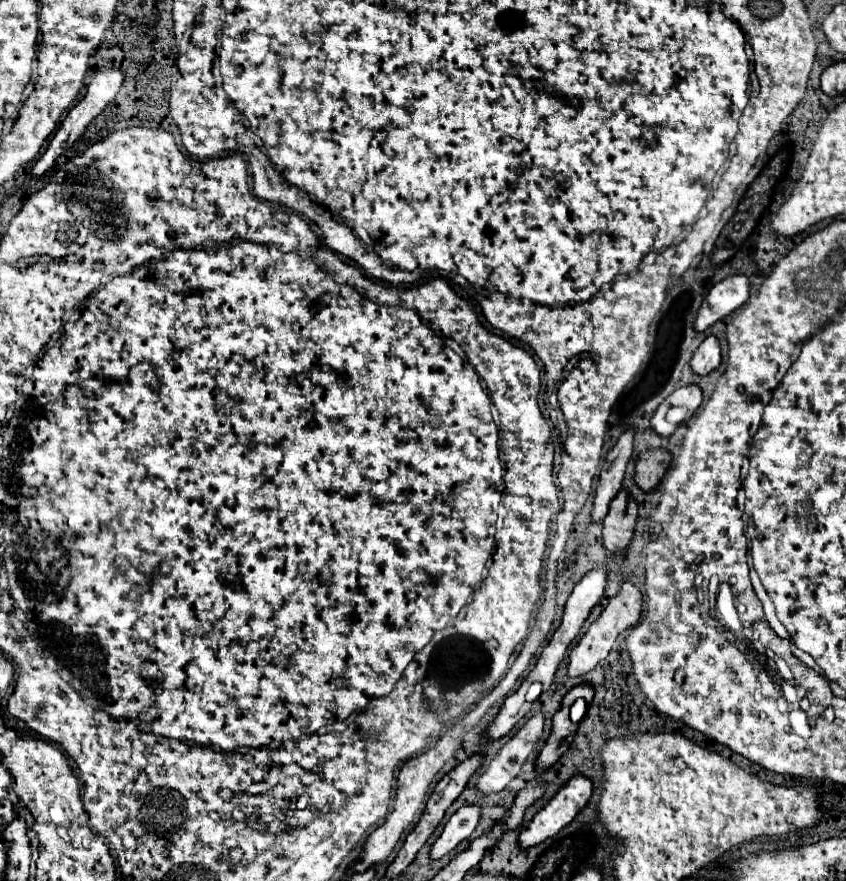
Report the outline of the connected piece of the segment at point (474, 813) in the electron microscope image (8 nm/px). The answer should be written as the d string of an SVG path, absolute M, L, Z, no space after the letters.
M467 804L463 808L459 808L451 818L449 822L445 824L441 836L437 838L437 842L433 844L431 848L431 858L437 860L437 858L443 858L445 854L449 854L459 842L463 842L465 838L469 838L477 824L479 824L479 818L481 818L481 806L477 804Z

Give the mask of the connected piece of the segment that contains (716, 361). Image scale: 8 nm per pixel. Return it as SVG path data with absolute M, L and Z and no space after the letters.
M707 336L699 348L695 350L693 358L691 358L691 368L697 374L709 374L711 370L715 370L721 364L721 348L719 348L719 340L715 336Z

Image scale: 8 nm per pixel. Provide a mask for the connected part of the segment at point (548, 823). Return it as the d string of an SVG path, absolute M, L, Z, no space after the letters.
M573 776L529 822L521 832L519 842L523 848L535 846L545 838L555 836L563 826L567 826L577 812L589 802L593 794L593 780L587 776Z

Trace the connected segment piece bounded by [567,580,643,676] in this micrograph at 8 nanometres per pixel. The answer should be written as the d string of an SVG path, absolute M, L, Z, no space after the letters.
M623 582L621 590L617 592L617 596L613 596L609 600L609 604L605 606L605 610L601 612L601 616L589 626L589 630L581 636L581 640L577 642L577 646L571 650L569 654L569 676L581 676L581 674L587 674L589 670L595 668L595 664L599 664L601 660L607 658L609 650L613 648L613 642L617 640L617 636L635 626L641 618L641 608L643 608L643 592L633 584L633 582Z

